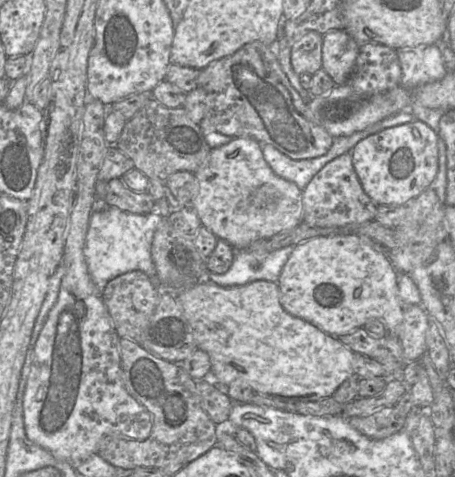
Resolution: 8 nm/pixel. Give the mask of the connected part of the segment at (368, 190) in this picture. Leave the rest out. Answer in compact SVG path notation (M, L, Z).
M420 120L383 129L351 150L352 164L365 193L377 205L401 205L430 186L438 172L438 135Z

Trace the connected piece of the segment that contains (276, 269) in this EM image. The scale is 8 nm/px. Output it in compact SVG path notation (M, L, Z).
M258 240L244 249L235 250L229 270L223 274L210 272L208 279L223 287L245 285L255 280L277 282L295 245L269 253L263 248L263 241Z

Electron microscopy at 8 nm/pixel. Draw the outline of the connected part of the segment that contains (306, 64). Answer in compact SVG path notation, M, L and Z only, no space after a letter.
M308 31L291 46L291 66L297 75L313 75L322 68L323 35Z

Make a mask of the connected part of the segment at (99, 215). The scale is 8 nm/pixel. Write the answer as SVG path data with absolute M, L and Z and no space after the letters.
M116 206L92 212L83 253L89 275L101 293L109 281L135 270L142 271L157 284L151 245L156 228L163 219L157 213L135 214L120 210Z

